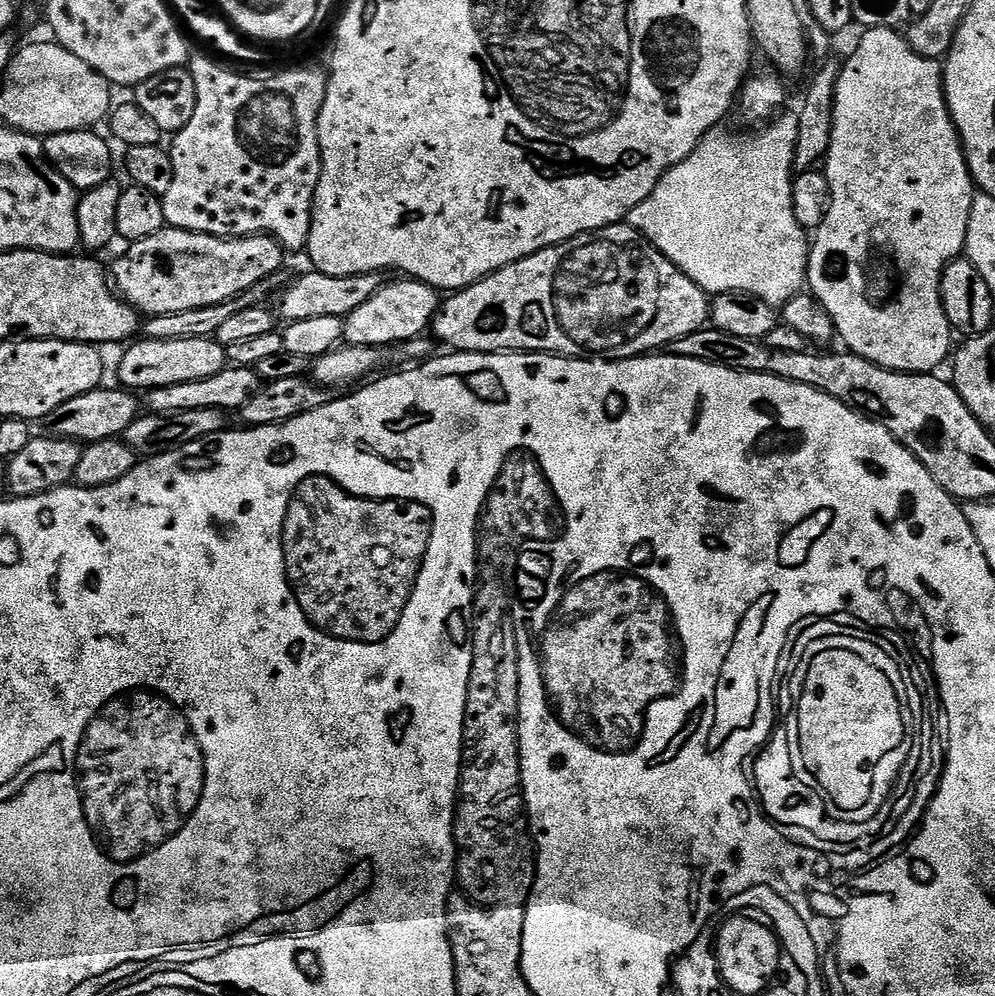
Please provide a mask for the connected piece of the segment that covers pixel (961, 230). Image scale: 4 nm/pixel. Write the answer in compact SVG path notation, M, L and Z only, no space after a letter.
M870 28L863 35L864 37L857 42L852 57L846 62L843 61L840 77L836 83L832 141L828 147L826 163L822 168L830 182L832 201L822 226L815 229L814 239L808 250L806 284L812 295L818 302L822 302L822 306L830 314L836 327L836 336L844 339L843 347L852 355L861 356L878 366L889 368L891 372L932 374L937 371L936 367L944 359L945 361L949 359L954 348L954 343L952 344L954 329L948 323L940 301L940 279L944 267L964 252L974 195L972 171L968 168L964 146L960 142L956 123L952 121L948 99L944 96L944 70L941 61L922 58L922 54L908 47L907 39L895 28Z

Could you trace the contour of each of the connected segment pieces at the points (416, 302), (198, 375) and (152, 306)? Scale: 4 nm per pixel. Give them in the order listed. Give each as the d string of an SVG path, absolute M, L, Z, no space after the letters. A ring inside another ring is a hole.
M415 278L396 279L400 280L394 281L393 284L392 281L385 283L384 287L378 290L378 294L374 294L374 298L362 302L358 310L343 317L345 345L371 348L399 346L408 340L423 337L429 331L432 321L436 319L436 313L440 311L441 293Z
M140 338L129 343L125 348L128 349L120 360L119 383L128 390L137 390L136 388L151 390L182 382L198 382L202 378L214 378L214 374L221 372L228 364L225 345L216 343L212 338L182 338L181 340Z
M171 226L125 248L124 256L110 268L110 276L115 291L145 317L178 314L178 310L234 300L259 280L281 271L286 257L285 249L272 236L225 238Z

